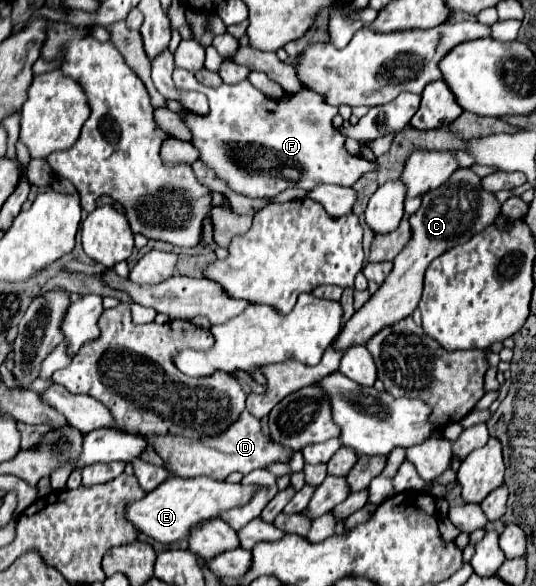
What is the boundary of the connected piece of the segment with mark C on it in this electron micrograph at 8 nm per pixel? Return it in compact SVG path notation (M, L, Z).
M457 169L443 187L429 191L423 195L421 207L409 217L411 225L411 241L403 247L403 251L393 261L393 271L387 275L379 291L347 321L341 335L335 339L335 349L347 349L351 345L365 345L377 331L387 325L409 317L421 299L423 293L423 275L429 263L449 251L449 247L457 247L459 243L467 243L473 235L493 225L501 211L501 203L493 193L481 187L481 177L471 169Z

